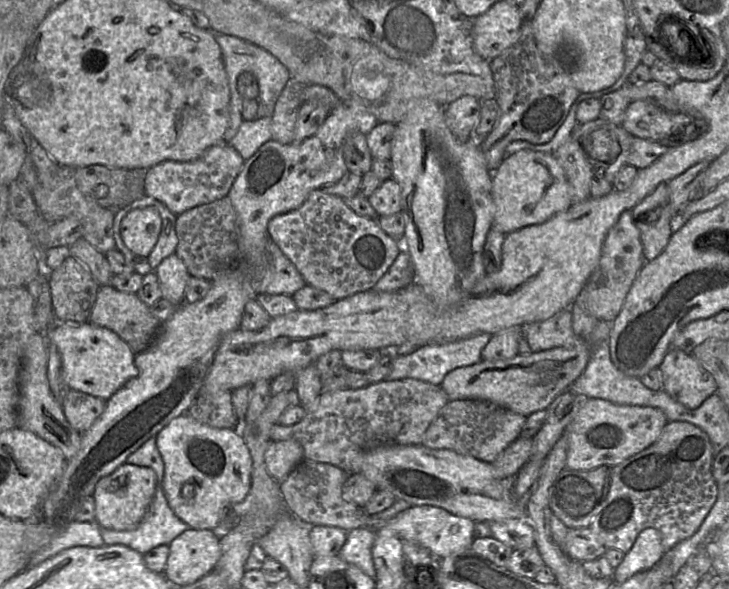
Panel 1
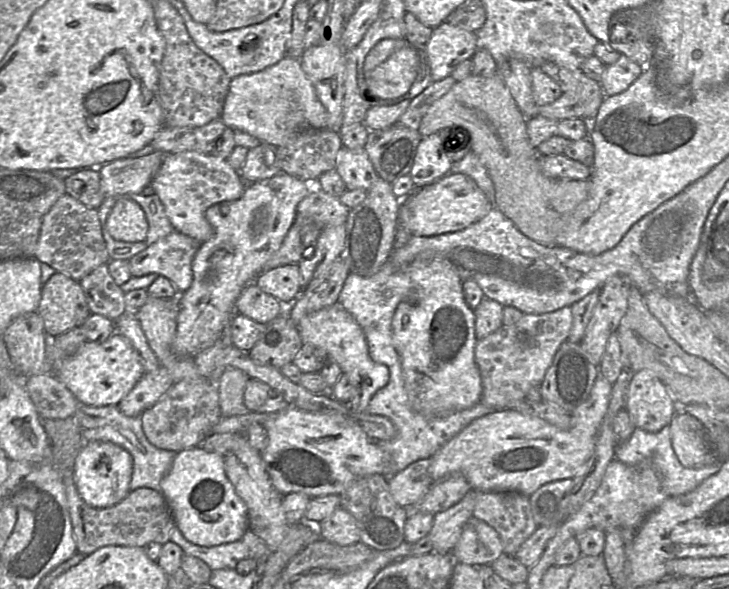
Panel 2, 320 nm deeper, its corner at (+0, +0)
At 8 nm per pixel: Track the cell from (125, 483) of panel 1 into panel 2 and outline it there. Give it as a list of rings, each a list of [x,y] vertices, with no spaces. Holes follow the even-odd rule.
[[[85,441],[74,465],[74,480],[85,503],[94,508],[111,507],[129,493],[133,460],[130,453],[117,444],[105,441]]]

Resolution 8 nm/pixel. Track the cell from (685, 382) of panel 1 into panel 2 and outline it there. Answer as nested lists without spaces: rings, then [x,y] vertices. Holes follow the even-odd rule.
[[[642,370],[632,375],[625,409],[637,428],[656,433],[671,423],[679,406],[655,373]]]

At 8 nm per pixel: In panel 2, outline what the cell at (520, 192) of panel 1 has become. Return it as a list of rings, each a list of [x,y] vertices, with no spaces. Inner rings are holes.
[[[461,173],[446,174],[431,184],[417,188],[400,200],[400,203],[403,202],[405,202],[405,205],[399,208],[398,224],[400,223],[413,236],[435,236],[461,231],[480,221],[494,207],[474,180]]]

